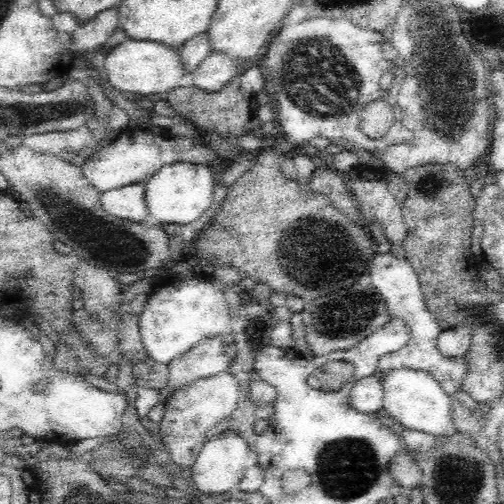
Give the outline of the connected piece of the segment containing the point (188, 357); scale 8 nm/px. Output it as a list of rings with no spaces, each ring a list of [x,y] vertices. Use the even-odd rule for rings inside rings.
[[[218,336],[199,340],[184,354],[179,354],[169,362],[169,376],[166,386],[159,394],[159,402],[165,404],[172,391],[179,386],[197,381],[199,378],[213,377],[230,366],[224,352],[224,344]]]

